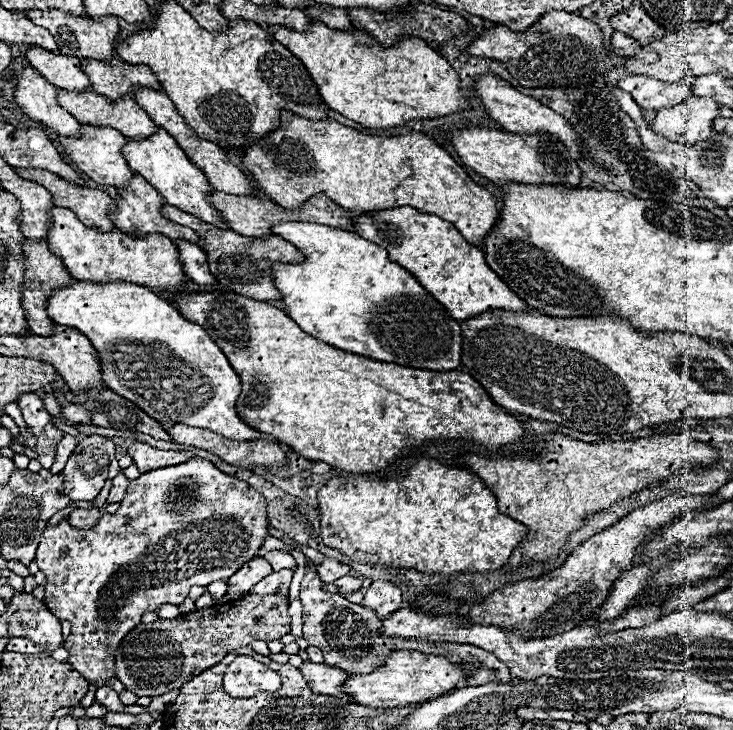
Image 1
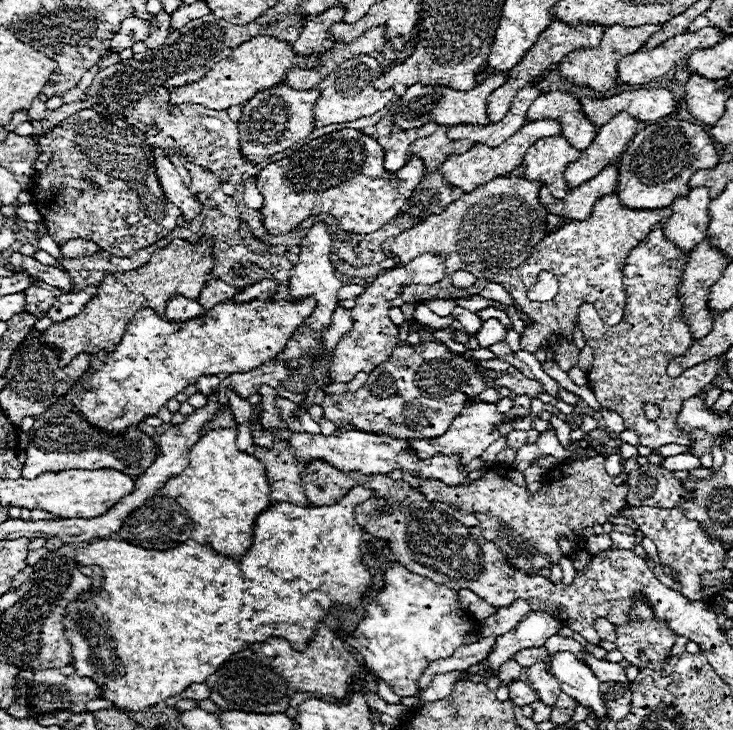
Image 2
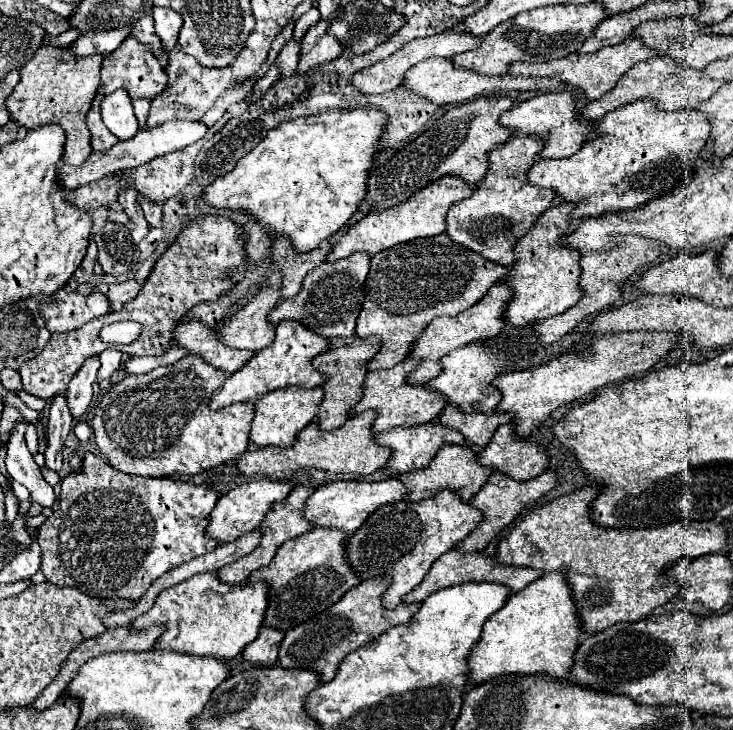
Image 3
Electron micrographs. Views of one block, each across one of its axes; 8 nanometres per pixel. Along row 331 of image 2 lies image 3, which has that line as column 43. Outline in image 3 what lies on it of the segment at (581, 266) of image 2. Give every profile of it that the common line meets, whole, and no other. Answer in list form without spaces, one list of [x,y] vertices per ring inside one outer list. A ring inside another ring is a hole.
[[[88,452],[82,470],[72,470],[62,478],[60,502],[54,514],[38,528],[38,544],[42,548],[40,570],[46,580],[58,586],[78,588],[94,598],[138,602],[158,576],[196,556],[212,552],[218,544],[208,538],[204,530],[210,522],[210,512],[216,506],[218,492],[184,482],[170,484],[170,480],[172,478],[142,478],[118,472],[104,458]]]

